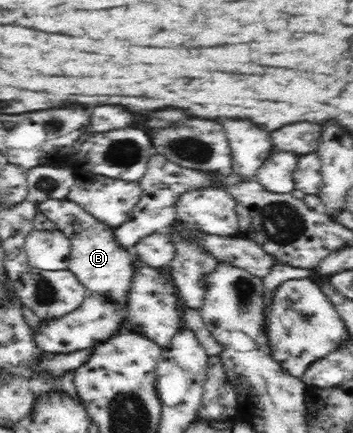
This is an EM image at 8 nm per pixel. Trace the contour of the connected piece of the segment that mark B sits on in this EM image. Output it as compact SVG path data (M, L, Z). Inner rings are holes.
M46 199L37 203L36 208L47 216L70 242L70 262L67 267L74 272L76 278L89 293L106 294L119 305L125 305L129 295L129 287L133 281L133 251L119 246L115 240L113 228L95 219L78 203L69 199Z

